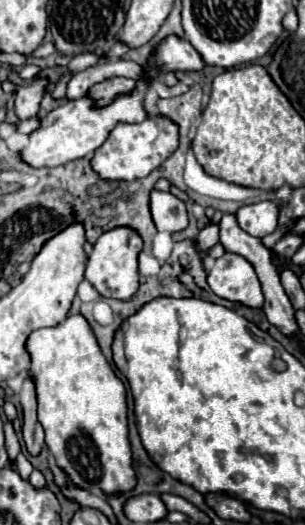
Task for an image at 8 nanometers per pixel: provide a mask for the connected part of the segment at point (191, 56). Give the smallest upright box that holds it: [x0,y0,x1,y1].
[152,37,206,75]

